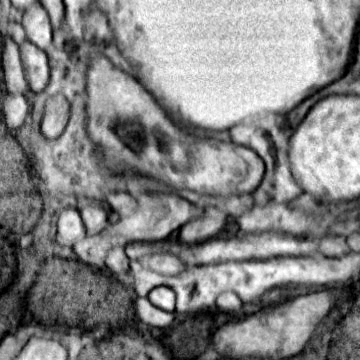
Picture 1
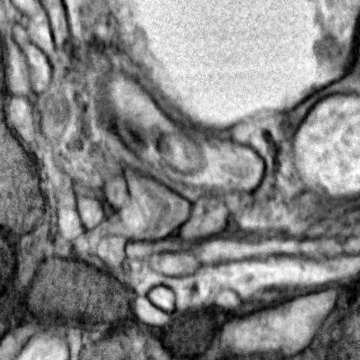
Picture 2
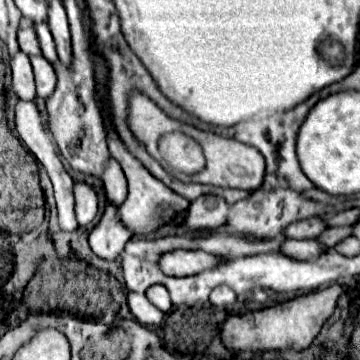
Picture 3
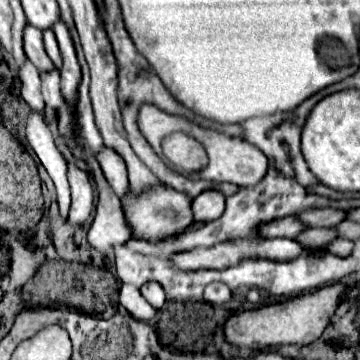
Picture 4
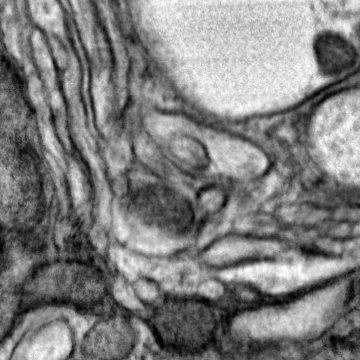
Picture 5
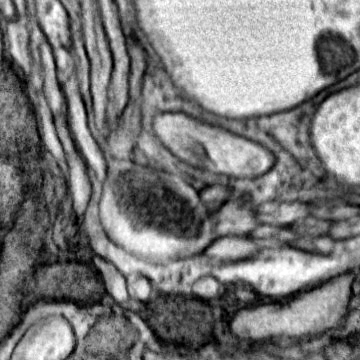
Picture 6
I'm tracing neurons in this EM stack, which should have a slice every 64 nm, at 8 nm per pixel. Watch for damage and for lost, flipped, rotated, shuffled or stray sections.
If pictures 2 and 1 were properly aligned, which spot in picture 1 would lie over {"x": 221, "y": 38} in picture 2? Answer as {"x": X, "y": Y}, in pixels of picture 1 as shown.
{"x": 221, "y": 38}

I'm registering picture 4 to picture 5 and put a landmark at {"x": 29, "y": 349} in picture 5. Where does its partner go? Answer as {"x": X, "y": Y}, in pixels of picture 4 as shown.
{"x": 29, "y": 349}

